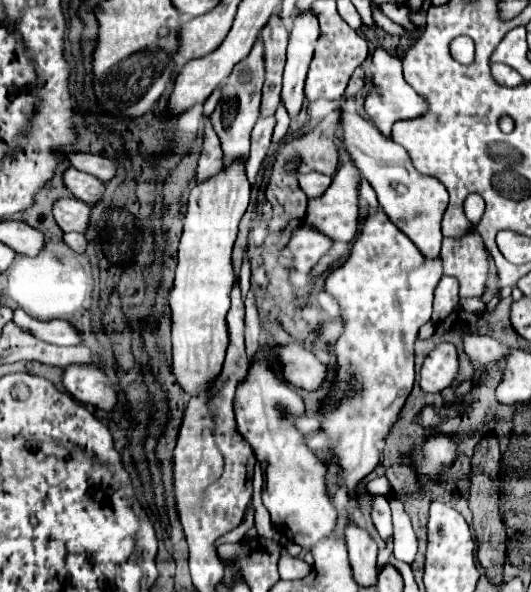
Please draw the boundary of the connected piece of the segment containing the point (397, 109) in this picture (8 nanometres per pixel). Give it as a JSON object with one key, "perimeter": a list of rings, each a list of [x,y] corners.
{"perimeter":[[[382,46],[376,48],[374,54],[372,54],[372,62],[374,62],[374,76],[372,76],[372,92],[366,96],[366,102],[364,102],[364,108],[366,108],[366,114],[370,116],[370,120],[378,126],[378,130],[382,130],[382,134],[390,136],[390,130],[392,130],[392,124],[396,120],[410,120],[410,118],[420,118],[422,114],[428,112],[428,104],[426,100],[416,94],[408,82],[402,78],[402,60],[392,56],[390,52],[386,52]]]}

